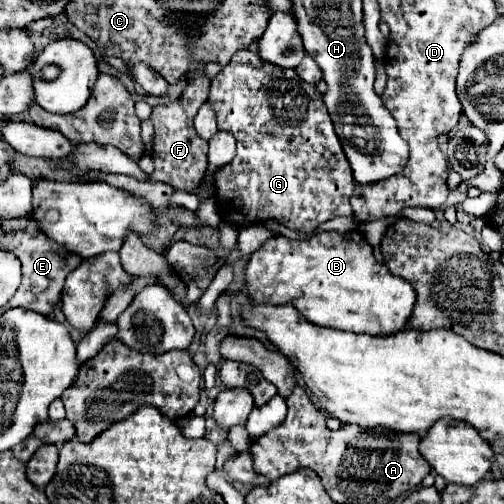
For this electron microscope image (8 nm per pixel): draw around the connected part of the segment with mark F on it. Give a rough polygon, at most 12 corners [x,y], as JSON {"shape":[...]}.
{"shape":[[208,73],[152,111],[152,181],[194,191],[208,169],[208,141],[194,117]]}

